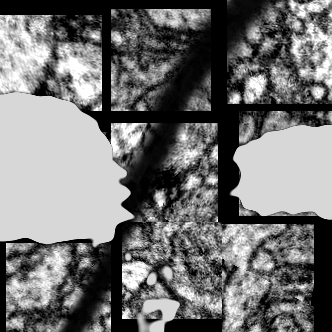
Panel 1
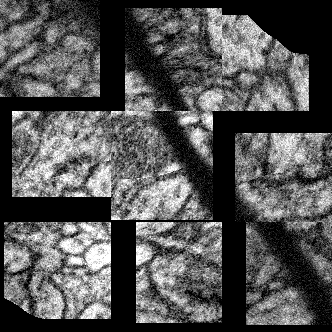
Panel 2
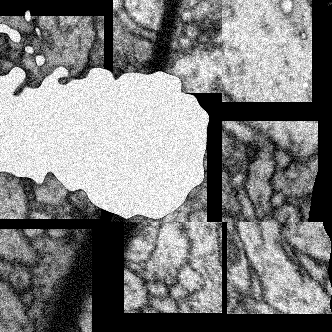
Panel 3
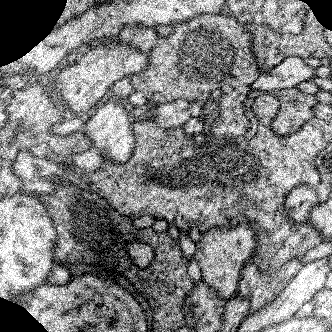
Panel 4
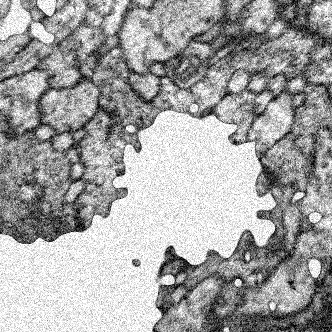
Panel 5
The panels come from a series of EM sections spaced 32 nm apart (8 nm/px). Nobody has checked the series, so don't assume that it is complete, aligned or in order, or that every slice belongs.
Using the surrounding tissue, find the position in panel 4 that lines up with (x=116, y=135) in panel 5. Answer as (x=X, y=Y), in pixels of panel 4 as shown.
(x=227, y=213)

